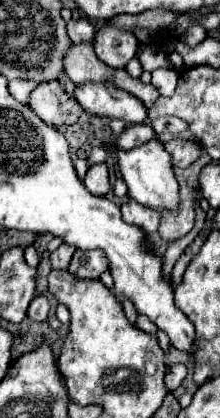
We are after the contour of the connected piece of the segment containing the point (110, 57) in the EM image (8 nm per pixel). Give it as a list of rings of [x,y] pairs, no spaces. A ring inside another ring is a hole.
[[[103,26],[93,42],[97,58],[111,68],[125,68],[137,54],[139,42],[131,32],[123,32],[111,26]]]

